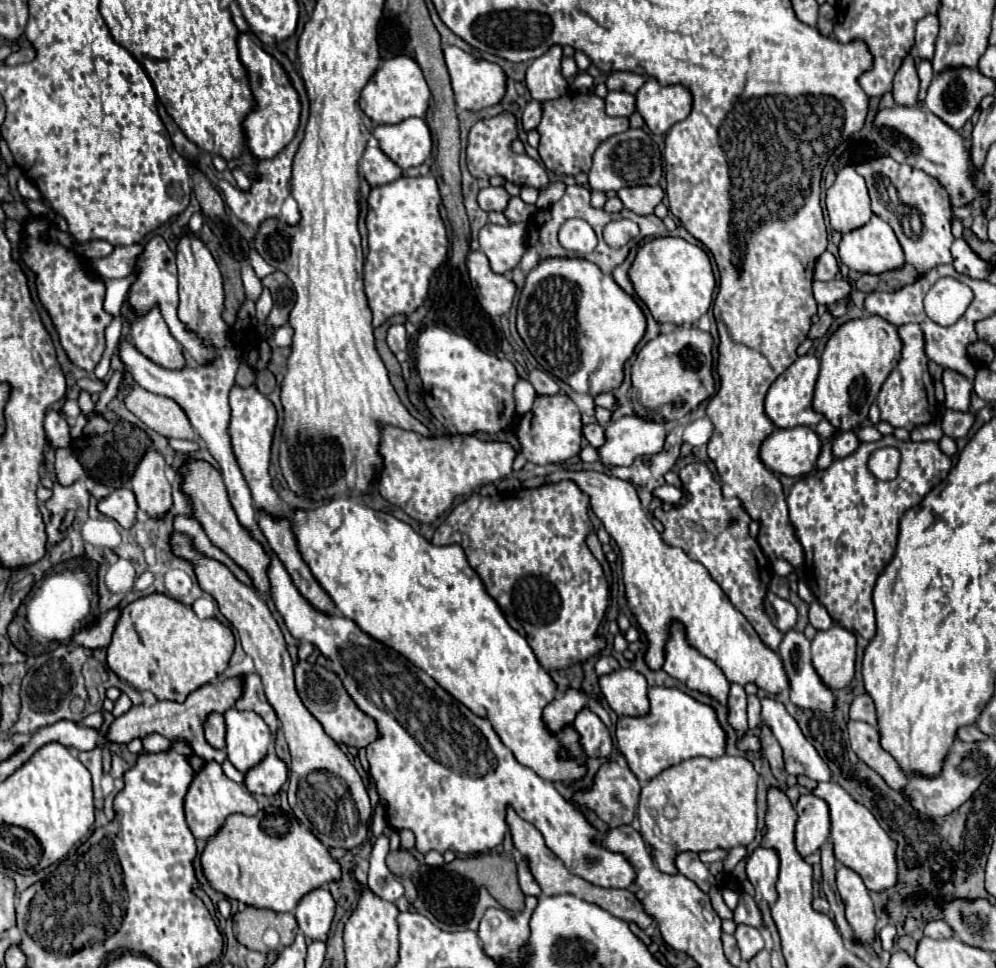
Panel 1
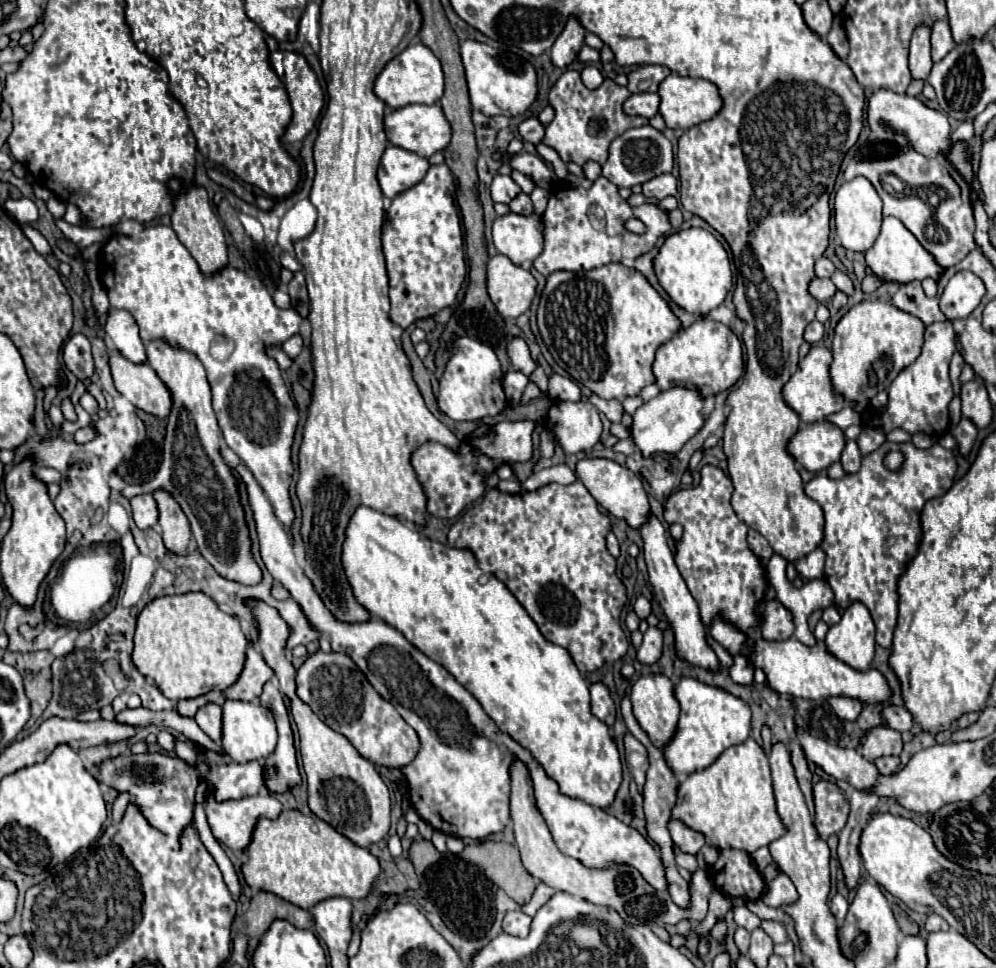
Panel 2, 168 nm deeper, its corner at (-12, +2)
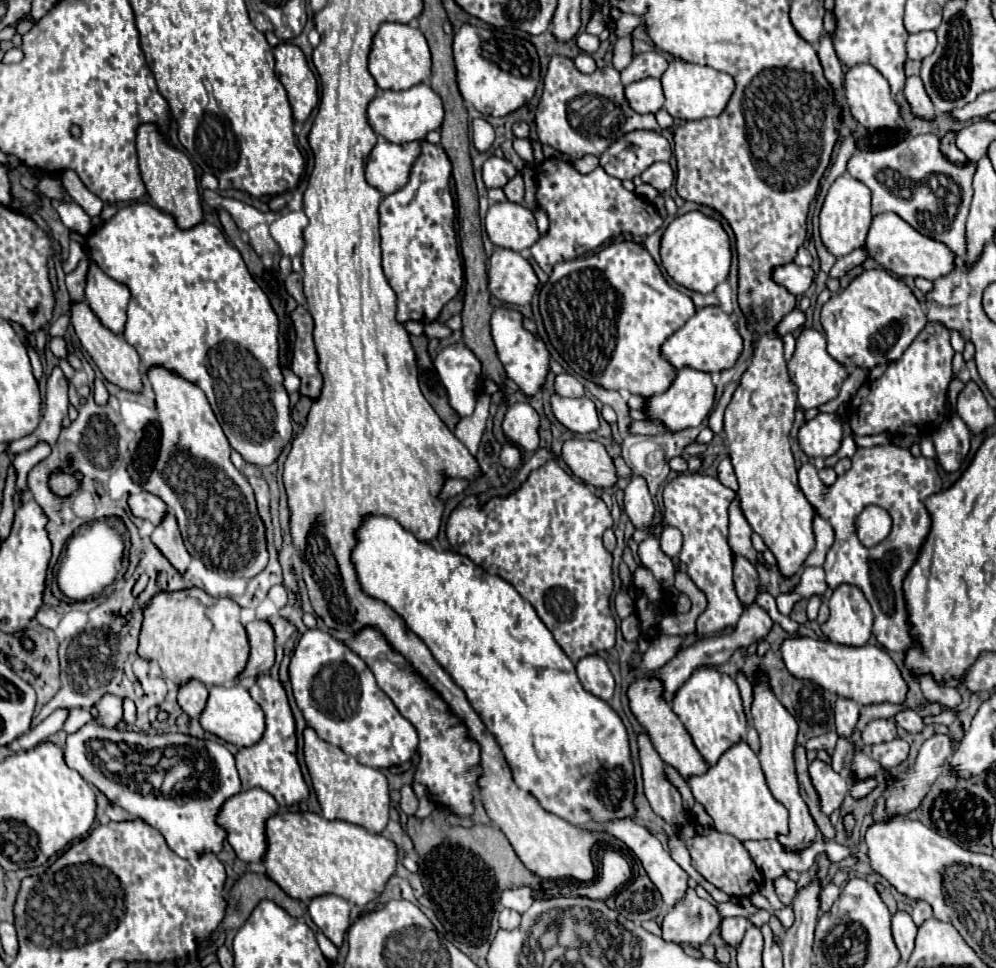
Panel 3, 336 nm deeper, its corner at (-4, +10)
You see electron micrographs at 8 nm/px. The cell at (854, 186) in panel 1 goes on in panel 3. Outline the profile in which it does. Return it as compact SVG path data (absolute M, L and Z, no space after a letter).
M843 174L831 184L827 198L823 202L823 208L819 214L821 240L831 254L835 254L837 258L845 256L851 250L855 250L855 246L865 244L867 230L871 226L871 218L873 218L871 216L871 190L867 190L863 182L851 178L849 174Z

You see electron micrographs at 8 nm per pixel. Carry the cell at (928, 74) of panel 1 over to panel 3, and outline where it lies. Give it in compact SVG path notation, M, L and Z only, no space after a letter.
M911 76L907 78L907 84L905 84L905 96L913 108L913 112L917 116L923 116L923 118L933 118L935 114L935 108L933 108L933 102L931 98L927 98L927 92L923 88L923 82L919 76Z

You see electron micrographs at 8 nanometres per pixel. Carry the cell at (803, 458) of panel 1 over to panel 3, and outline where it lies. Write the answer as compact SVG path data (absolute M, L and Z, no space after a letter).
M817 414L799 428L799 446L809 458L835 454L843 440L843 426L837 414Z

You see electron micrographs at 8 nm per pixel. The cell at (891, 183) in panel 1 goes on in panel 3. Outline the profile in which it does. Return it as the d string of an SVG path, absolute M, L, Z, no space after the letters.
M919 134L913 138L905 138L897 146L875 150L875 152L855 152L851 160L847 162L847 172L861 180L873 196L873 214L881 212L895 212L899 214L909 226L913 226L917 232L921 232L927 238L935 238L937 242L943 242L953 254L965 258L967 254L967 234L965 234L965 222L969 214L969 204L973 196L971 180L975 174L975 162L967 162L965 166L957 166L949 162L941 150L939 150L939 138L935 134Z

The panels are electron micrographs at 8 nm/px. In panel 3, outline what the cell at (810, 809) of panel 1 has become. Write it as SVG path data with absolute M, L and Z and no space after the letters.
M813 760L809 764L811 782L819 794L819 808L823 814L831 816L837 808L841 808L847 794L847 780L841 774L835 774L829 764L821 760Z

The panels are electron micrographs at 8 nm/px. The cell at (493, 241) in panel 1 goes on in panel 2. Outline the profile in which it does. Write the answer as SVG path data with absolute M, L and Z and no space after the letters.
M537 214L499 216L493 222L493 244L517 266L533 262L543 250L543 220Z

